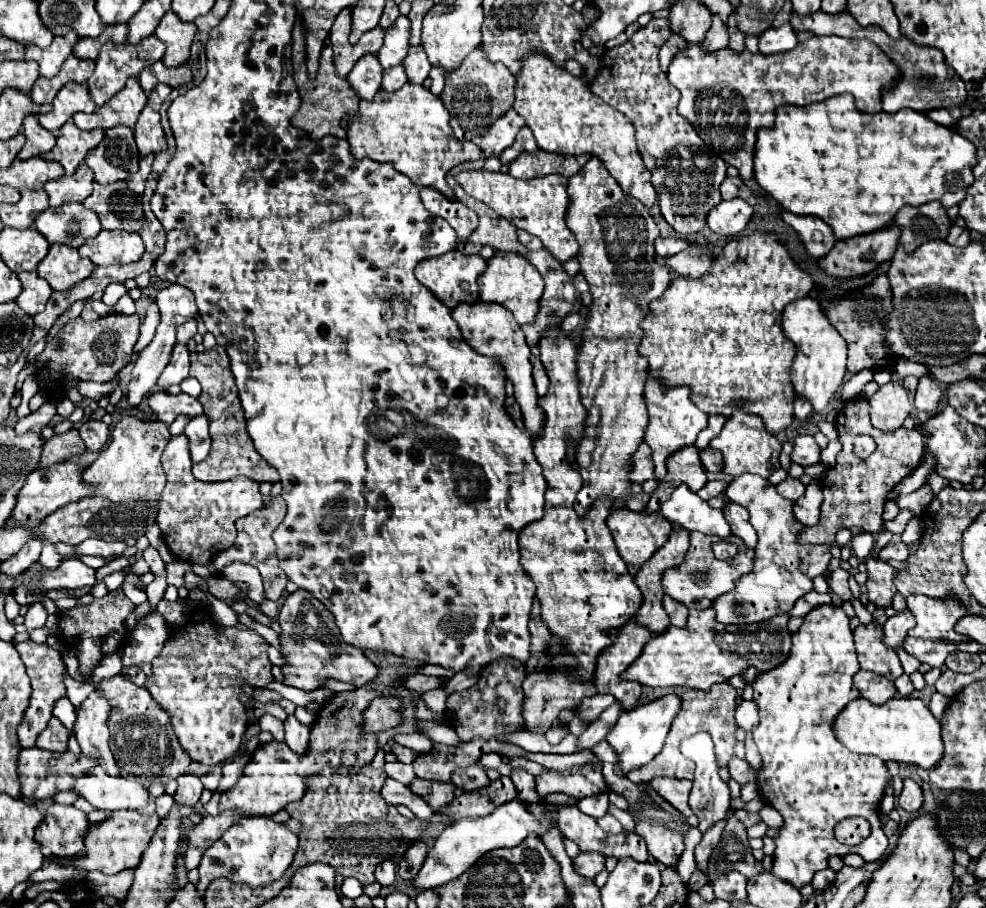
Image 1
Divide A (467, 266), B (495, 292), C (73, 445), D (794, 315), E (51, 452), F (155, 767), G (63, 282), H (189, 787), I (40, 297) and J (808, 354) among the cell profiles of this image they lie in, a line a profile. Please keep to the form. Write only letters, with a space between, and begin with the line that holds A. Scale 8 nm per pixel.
A
B
C E
D J
F
G
H
I

